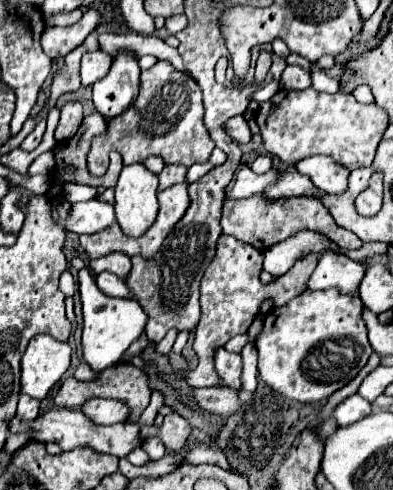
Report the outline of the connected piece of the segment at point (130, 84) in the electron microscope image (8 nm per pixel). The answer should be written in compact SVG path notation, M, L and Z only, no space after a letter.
M122 52L122 56L114 56L110 72L102 80L94 82L92 88L94 88L94 106L104 118L114 118L114 116L122 114L138 96L138 88L140 88L138 58L130 56L128 52Z

